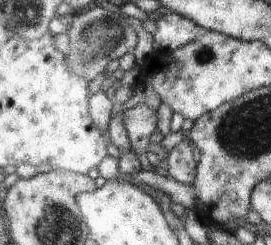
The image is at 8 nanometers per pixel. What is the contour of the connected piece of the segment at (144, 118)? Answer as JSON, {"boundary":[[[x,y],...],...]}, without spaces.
{"boundary":[[[138,104],[122,114],[122,124],[129,136],[132,151],[137,155],[148,152],[150,136],[156,132],[156,111],[146,104]]]}

